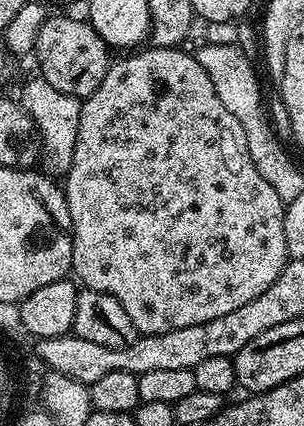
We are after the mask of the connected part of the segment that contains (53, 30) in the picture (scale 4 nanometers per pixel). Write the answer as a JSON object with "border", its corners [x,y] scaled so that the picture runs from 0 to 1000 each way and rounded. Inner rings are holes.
{"border":[[[155,40],[148,56],[118,85],[109,134],[125,136],[132,178],[224,225],[280,235],[329,207],[329,188],[355,169],[368,143],[365,120],[349,96],[296,61],[293,49],[257,42]]]}

